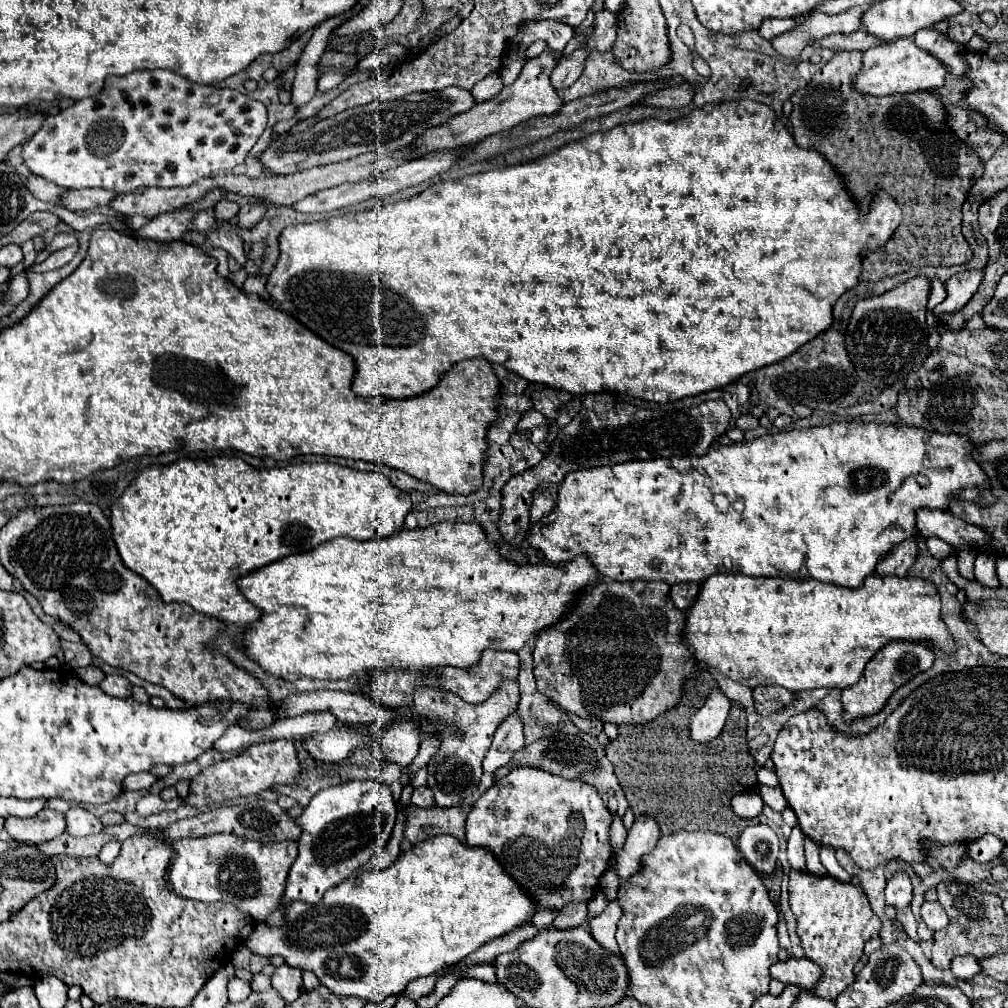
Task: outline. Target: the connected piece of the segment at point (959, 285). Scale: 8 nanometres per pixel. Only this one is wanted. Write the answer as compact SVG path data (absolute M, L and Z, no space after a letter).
M964 271L948 279L946 285L946 299L932 309L934 317L942 317L946 313L960 311L976 293L978 285L982 281L982 271Z

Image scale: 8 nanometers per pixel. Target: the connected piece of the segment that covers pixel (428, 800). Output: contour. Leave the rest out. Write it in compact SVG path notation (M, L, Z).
M416 787L414 793L412 793L412 805L416 805L416 807L424 807L424 809L434 807L436 803L434 803L432 791L430 791L428 787Z

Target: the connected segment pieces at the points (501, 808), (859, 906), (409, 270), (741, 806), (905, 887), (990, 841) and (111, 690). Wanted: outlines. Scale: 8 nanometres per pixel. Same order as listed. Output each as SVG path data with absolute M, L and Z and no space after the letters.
M516 767L506 777L494 781L494 785L472 805L466 819L466 843L470 847L490 849L538 907L560 909L568 903L590 901L594 897L600 877L608 869L608 831L612 817L614 815L606 809L596 789L582 779L568 781L540 769Z
M792 869L789 874L788 893L790 909L798 921L796 933L800 937L804 955L814 961L822 971L822 977L810 993L834 1001L836 995L852 983L850 969L862 957L864 943L872 937L878 937L882 921L872 911L868 895L862 887L831 881L831 876L828 875L816 878L806 870Z
M740 99L740 101L708 103L702 109L694 109L690 115L678 117L674 121L644 119L644 121L624 123L624 125L618 125L618 127L614 127L610 131L592 133L592 135L586 135L584 139L570 141L570 143L558 147L556 151L552 151L552 153L548 153L544 157L536 157L536 159L516 163L516 165L508 165L508 167L500 167L500 169L490 169L486 173L466 175L466 177L456 179L456 181L434 183L426 191L422 191L418 195L412 195L408 199L390 203L390 205L378 205L374 209L360 211L360 213L354 213L354 215L346 213L346 215L342 215L338 219L290 225L290 227L286 227L282 231L282 235L278 239L280 255L278 255L278 263L274 265L274 269L268 275L266 291L270 293L272 303L278 309L282 309L288 315L294 315L294 319L298 319L306 329L314 331L320 339L324 339L332 347L338 347L340 351L348 353L354 359L356 375L352 379L352 391L358 396L382 396L386 397L386 399L396 399L398 397L398 399L402 399L402 397L420 395L420 393L430 391L440 381L440 375L450 369L450 365L454 365L458 361L464 361L464 359L484 357L490 363L504 365L508 371L514 371L516 375L520 375L522 379L528 379L530 383L544 383L548 387L566 391L570 395L618 391L618 393L628 393L632 397L640 397L640 399L654 401L654 403L670 403L670 401L676 401L676 399L682 399L682 397L690 397L690 395L698 395L698 393L704 393L704 391L726 387L728 383L736 381L738 377L742 377L742 375L746 375L746 373L750 373L754 369L760 369L764 365L770 365L774 361L784 359L786 355L794 353L800 345L804 345L806 341L814 339L818 333L828 329L832 325L832 303L844 291L852 289L858 283L858 277L862 273L862 257L868 255L870 251L874 251L878 245L886 243L890 239L890 235L894 233L894 229L900 225L900 219L902 219L900 207L884 191L878 191L878 195L876 195L876 199L872 203L872 211L868 215L860 215L856 211L856 205L852 205L852 199L848 199L848 193L844 191L838 175L832 171L832 167L828 167L828 163L824 163L824 159L820 159L820 155L816 155L814 151L796 147L796 143L792 139L792 133L786 129L786 125L776 117L776 113L768 105L756 103L756 101L750 101L750 99Z
M744 793L744 795L736 795L736 799L732 799L732 809L740 817L758 817L764 809L764 801L756 793Z
M904 871L892 873L886 881L886 903L894 905L898 911L908 907L912 901L912 881L910 875Z
M982 835L980 839L966 843L966 849L968 849L966 857L970 857L976 863L988 863L996 859L1004 847L1006 843L1000 843L1000 839L996 839L994 835Z
M110 673L102 679L102 683L98 685L106 695L112 695L112 697L128 697L132 693L132 683L122 677L122 675L116 675L116 673Z

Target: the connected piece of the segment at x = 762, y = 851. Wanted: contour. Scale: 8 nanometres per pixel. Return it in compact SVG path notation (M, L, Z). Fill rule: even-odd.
M768 825L746 827L738 839L738 851L754 871L774 875L778 859L778 835L774 829Z

